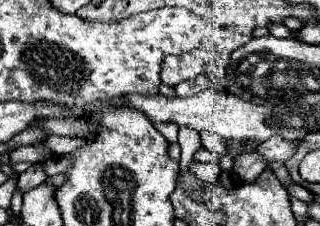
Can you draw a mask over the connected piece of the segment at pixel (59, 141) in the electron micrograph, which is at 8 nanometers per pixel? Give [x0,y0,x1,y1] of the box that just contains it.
[43,136,81,156]

